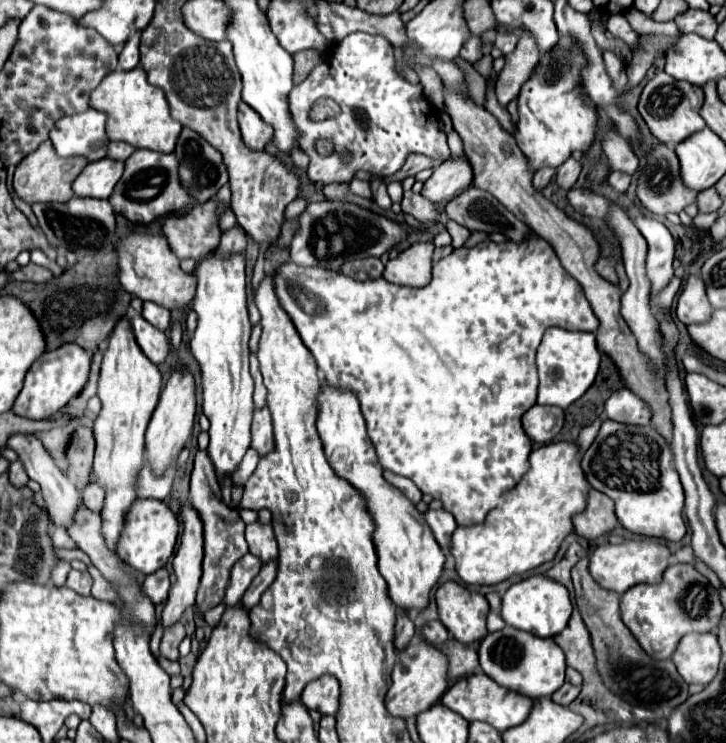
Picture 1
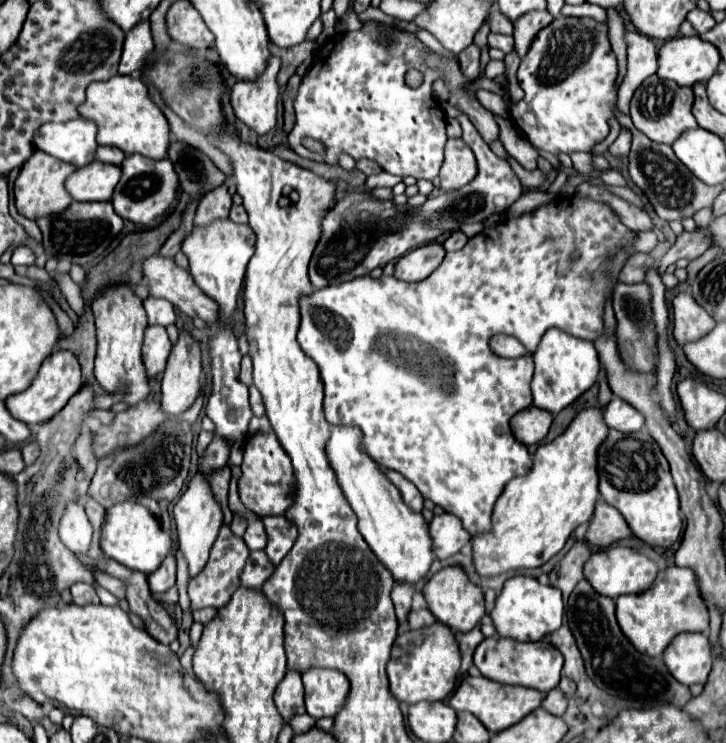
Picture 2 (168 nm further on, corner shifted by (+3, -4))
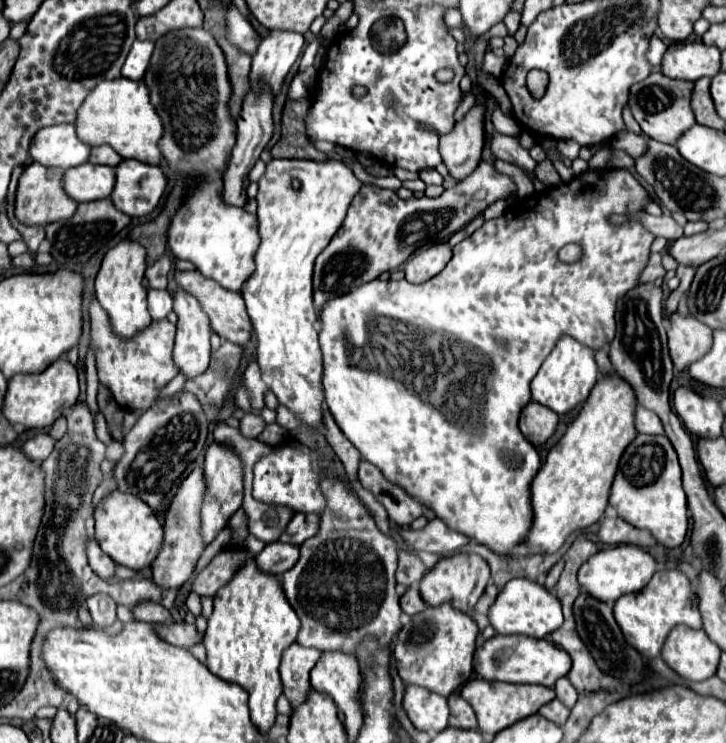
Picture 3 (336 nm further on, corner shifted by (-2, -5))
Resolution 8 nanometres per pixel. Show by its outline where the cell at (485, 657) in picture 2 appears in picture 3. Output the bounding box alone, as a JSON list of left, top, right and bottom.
[475,636,571,688]

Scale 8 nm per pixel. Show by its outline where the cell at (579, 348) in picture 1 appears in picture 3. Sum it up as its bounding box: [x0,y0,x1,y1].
[531,336,599,414]

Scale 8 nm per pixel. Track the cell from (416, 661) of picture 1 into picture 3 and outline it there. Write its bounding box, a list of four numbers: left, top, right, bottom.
[393,604,477,698]

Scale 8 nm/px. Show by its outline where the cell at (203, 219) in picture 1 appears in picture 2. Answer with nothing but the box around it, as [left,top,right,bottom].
[194,183,232,225]

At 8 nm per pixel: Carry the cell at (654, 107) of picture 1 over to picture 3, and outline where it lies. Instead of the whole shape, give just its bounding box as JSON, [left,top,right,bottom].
[629,72,695,144]

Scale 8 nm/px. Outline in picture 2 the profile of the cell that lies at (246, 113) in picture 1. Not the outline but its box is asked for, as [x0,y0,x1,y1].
[230,55,282,135]

